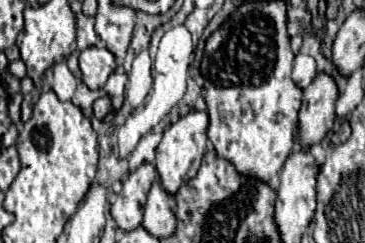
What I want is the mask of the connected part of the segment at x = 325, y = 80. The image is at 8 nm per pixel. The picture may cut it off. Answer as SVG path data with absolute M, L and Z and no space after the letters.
M321 72L303 90L303 104L299 110L299 134L303 146L313 146L325 138L335 124L335 104L339 88L333 76Z

